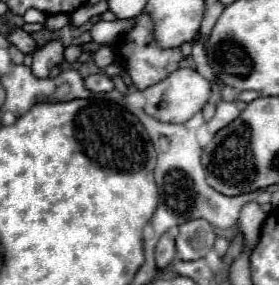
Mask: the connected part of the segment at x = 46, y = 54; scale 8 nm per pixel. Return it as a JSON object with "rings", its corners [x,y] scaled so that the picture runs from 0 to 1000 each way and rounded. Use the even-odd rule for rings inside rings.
{"rings":[[[183,137],[154,165],[140,165],[118,186],[118,228],[111,228],[118,263],[125,270],[176,270],[183,235],[226,214],[226,179],[233,179],[233,158],[219,151],[219,137]]]}

